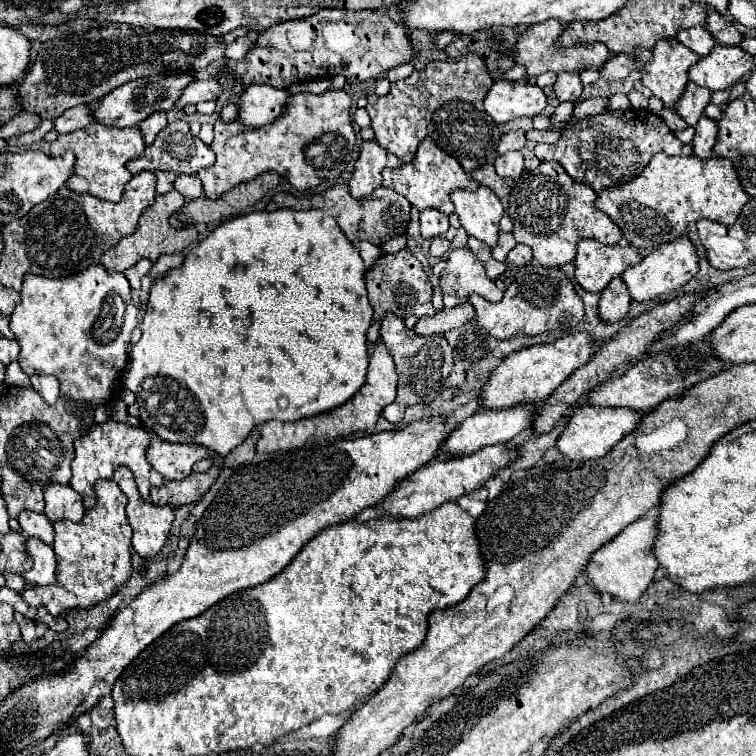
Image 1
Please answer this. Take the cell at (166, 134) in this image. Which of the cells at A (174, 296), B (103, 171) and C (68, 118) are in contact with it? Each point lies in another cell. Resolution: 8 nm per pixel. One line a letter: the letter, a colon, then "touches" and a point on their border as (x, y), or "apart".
A: apart
B: touches (133, 159)
C: apart

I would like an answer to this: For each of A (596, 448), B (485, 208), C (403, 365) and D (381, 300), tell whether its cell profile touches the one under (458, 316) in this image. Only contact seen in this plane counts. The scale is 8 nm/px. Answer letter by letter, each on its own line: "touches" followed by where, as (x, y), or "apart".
A: apart
B: apart
C: touches (419, 334)
D: touches (426, 314)

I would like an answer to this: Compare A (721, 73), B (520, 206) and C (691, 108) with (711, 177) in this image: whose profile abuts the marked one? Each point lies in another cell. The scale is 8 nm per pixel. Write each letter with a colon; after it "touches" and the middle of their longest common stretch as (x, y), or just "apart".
A: apart
B: touches (607, 214)
C: apart

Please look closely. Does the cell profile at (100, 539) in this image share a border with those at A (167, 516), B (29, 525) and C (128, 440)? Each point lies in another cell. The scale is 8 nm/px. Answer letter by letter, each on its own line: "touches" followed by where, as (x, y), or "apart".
A: touches (125, 510)
B: touches (54, 533)
C: touches (94, 490)

